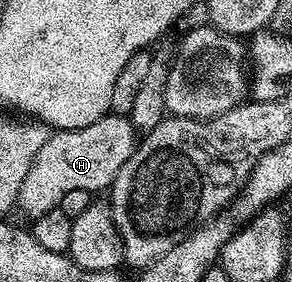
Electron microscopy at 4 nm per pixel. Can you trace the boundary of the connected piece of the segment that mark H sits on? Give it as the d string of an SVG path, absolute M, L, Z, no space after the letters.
M107 112L103 118L96 120L96 124L88 124L88 128L54 130L50 138L44 140L44 148L36 152L36 160L32 160L32 168L28 168L24 184L20 184L17 209L22 209L27 219L33 220L44 216L44 212L59 209L64 196L68 196L68 192L76 192L76 188L105 191L114 185L115 176L120 168L124 168L139 141L130 118L113 112Z

